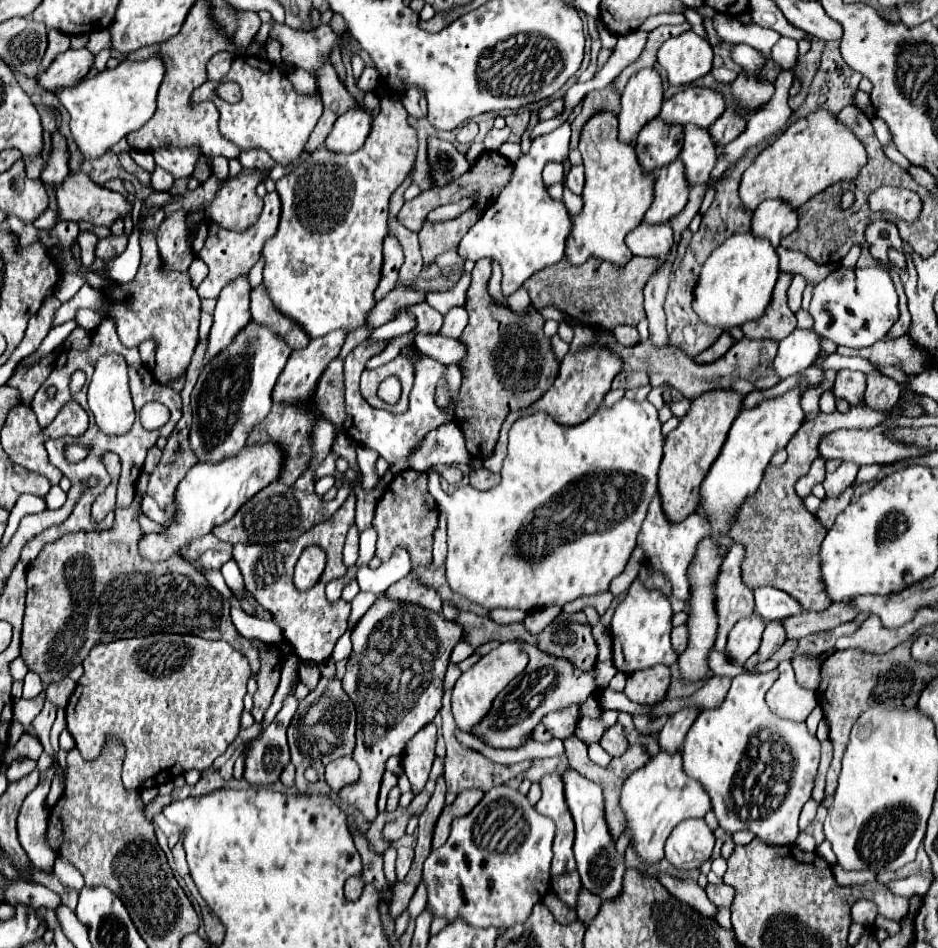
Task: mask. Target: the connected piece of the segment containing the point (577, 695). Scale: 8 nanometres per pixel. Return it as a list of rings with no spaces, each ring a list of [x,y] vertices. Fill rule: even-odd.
[[[523,643],[523,649],[529,655],[527,669],[521,675],[517,675],[505,687],[505,691],[499,693],[489,715],[483,719],[479,729],[475,729],[475,735],[481,737],[491,747],[501,747],[501,749],[521,747],[525,743],[525,737],[539,725],[539,721],[547,713],[559,711],[573,703],[585,703],[591,695],[603,691],[613,679],[613,675],[617,673],[613,661],[603,661],[603,663],[597,661],[591,673],[583,673],[581,669],[575,669],[575,665],[571,665],[567,659],[551,657],[529,643]],[[543,669],[545,669],[545,677],[543,677]]]

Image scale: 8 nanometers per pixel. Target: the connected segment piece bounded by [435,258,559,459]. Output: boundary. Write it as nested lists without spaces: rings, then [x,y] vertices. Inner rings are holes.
[[[483,258],[475,263],[471,272],[471,287],[467,291],[467,313],[469,325],[465,327],[459,341],[465,343],[467,353],[459,363],[463,381],[455,395],[451,395],[445,381],[439,381],[435,403],[441,409],[451,409],[453,419],[459,423],[465,445],[471,457],[485,459],[493,453],[501,423],[509,411],[519,411],[533,405],[547,389],[551,389],[559,375],[559,361],[551,349],[551,337],[543,333],[545,319],[537,309],[527,309],[525,315],[513,313],[507,305],[495,303],[487,291],[491,279],[492,260]],[[499,349],[499,353],[495,353]]]

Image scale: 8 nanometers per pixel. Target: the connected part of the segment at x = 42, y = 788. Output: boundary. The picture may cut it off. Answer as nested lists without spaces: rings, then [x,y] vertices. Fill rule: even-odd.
[[[47,769],[45,777],[37,783],[37,787],[25,797],[19,819],[17,819],[17,829],[19,829],[19,843],[25,849],[27,857],[31,863],[43,871],[53,869],[53,861],[57,853],[51,849],[47,843],[47,821],[49,821],[49,811],[45,809],[45,799],[51,789],[55,769]]]

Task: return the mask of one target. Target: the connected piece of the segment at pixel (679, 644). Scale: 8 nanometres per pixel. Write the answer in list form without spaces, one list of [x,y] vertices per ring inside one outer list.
[[[675,627],[673,633],[671,633],[671,643],[673,643],[673,649],[677,653],[683,653],[683,649],[687,649],[687,627]]]

